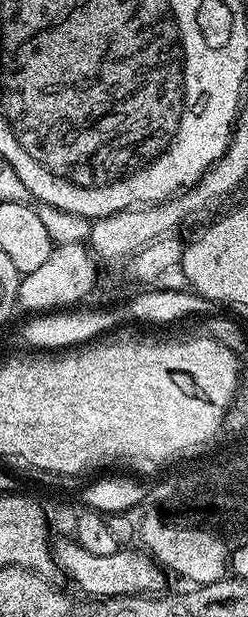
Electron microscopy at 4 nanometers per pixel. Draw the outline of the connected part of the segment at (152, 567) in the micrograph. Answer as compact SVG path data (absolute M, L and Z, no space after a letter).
M67 537L53 547L53 559L87 597L114 599L117 595L154 595L162 592L168 576L162 567L142 549L127 551L120 549L117 553L109 553L109 557L97 557L94 553L85 553L74 538Z

